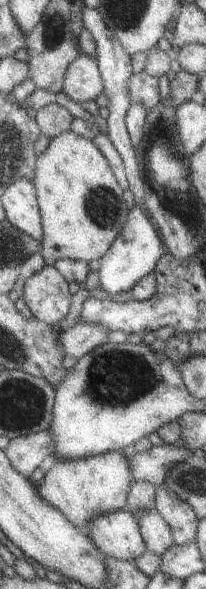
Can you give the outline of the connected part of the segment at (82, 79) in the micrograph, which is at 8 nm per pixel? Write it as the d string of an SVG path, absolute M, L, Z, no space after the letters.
M78 53L66 67L61 80L61 92L75 103L95 100L103 92L101 78L95 64L95 58Z

